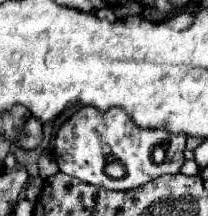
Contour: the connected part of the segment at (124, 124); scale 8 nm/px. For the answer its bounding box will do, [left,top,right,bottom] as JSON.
[54,108,186,190]

